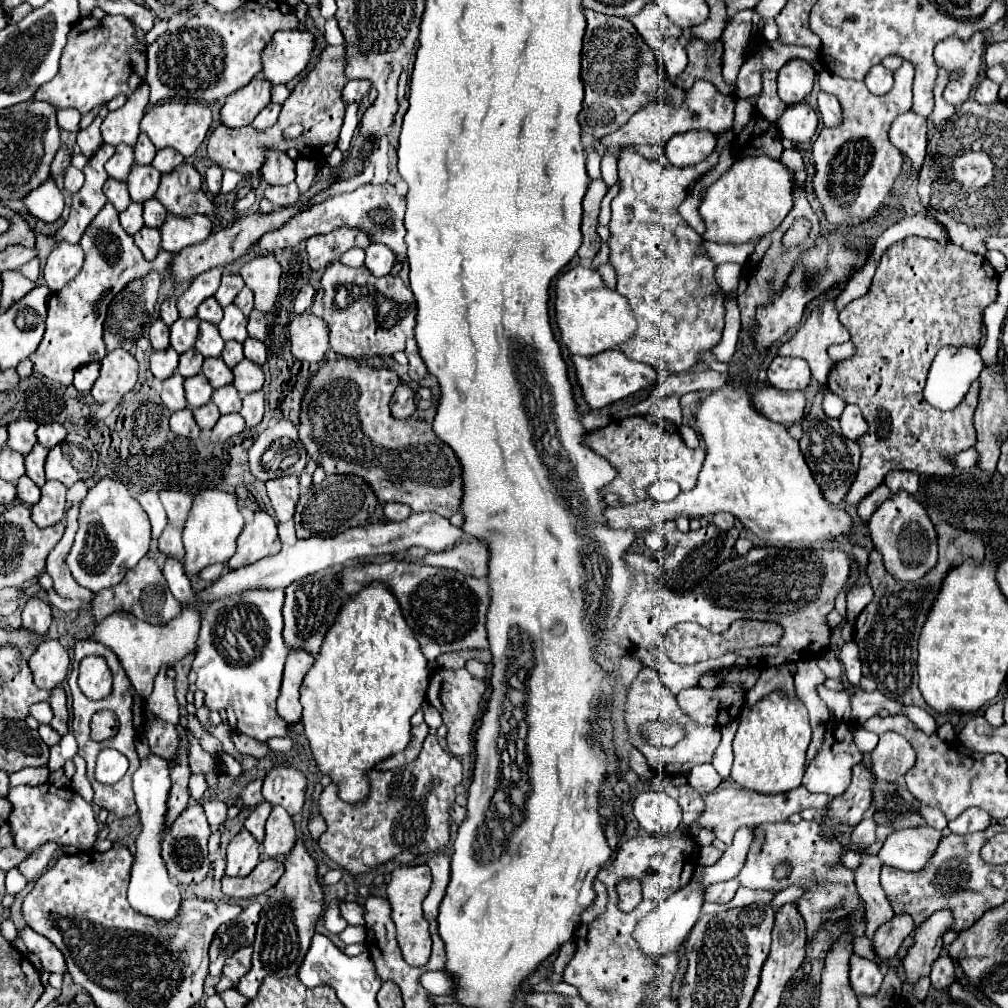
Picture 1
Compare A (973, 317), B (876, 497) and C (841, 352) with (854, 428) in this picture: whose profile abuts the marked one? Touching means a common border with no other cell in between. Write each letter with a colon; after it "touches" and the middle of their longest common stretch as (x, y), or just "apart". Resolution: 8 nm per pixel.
A: touches (862, 416)
B: apart
C: apart

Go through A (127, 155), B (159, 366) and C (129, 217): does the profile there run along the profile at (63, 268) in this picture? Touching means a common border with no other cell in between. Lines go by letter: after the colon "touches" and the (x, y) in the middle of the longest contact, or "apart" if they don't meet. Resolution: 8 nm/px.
A: apart
B: apart
C: apart

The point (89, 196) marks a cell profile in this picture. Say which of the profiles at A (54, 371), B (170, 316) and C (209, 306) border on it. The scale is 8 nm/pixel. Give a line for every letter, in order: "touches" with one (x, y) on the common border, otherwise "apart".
A: touches (91, 222)
B: apart
C: apart

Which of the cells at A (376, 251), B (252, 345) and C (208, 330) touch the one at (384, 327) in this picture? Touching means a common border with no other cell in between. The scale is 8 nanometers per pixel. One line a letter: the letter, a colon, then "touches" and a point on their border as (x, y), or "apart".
A: touches (373, 273)
B: apart
C: apart

